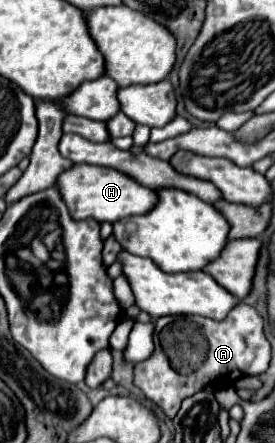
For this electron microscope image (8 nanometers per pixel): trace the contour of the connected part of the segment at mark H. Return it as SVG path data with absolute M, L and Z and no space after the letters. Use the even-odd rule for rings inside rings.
M74 165L72 169L64 171L56 187L62 193L64 203L68 205L72 217L92 217L96 221L110 221L116 223L126 217L134 215L146 215L158 205L158 191L140 185L130 175L112 169L112 167L98 167L98 165Z

